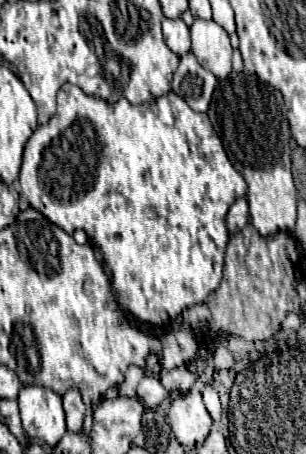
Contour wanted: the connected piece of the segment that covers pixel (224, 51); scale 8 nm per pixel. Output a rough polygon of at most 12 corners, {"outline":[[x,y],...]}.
{"outline":[[214,20],[190,26],[196,60],[226,78],[232,72],[232,46]]}

